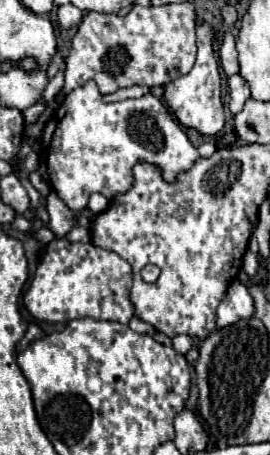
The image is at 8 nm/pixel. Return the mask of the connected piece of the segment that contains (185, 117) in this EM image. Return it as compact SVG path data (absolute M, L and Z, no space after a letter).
M207 24L197 26L197 48L199 52L197 52L195 66L191 68L189 74L165 86L165 100L183 126L195 128L197 132L211 136L223 130L225 114L223 114L223 102L221 102L221 74L219 74L217 58L213 54L213 46L211 46L211 28Z

